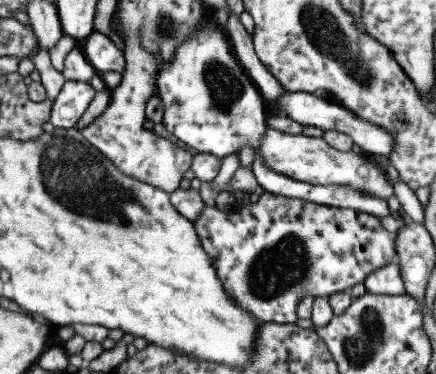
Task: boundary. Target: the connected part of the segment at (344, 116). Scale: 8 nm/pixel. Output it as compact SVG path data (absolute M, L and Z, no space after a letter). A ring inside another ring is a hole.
M285 91L282 97L274 99L274 101L266 102L267 113L284 115L299 125L312 125L322 130L336 130L340 133L348 135L353 143L356 143L364 154L370 155L386 155L388 156L392 147L394 147L394 136L388 130L376 126L373 123L364 121L329 99L318 98L313 94L300 91Z

